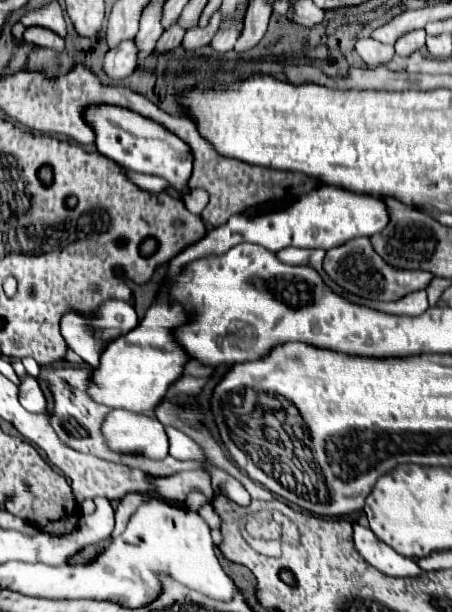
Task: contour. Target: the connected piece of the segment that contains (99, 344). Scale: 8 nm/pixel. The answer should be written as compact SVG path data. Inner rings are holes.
M106 299L94 313L92 317L86 317L82 313L78 313L76 309L68 309L62 319L60 319L60 333L66 339L68 347L74 349L86 363L90 363L92 367L98 365L100 353L106 349L108 341L114 341L116 335L106 335L108 331L124 331L130 333L134 327L138 325L138 317L134 307L128 301L120 301L120 299Z

